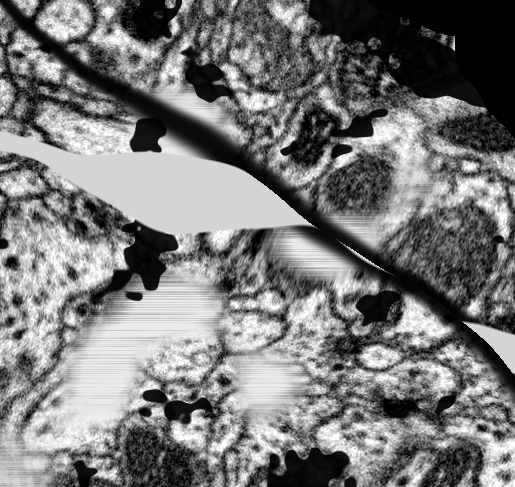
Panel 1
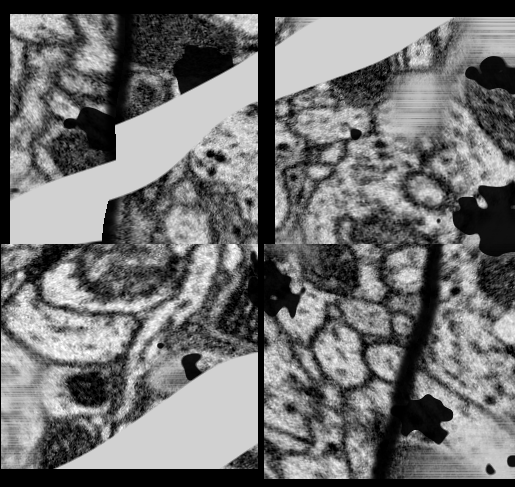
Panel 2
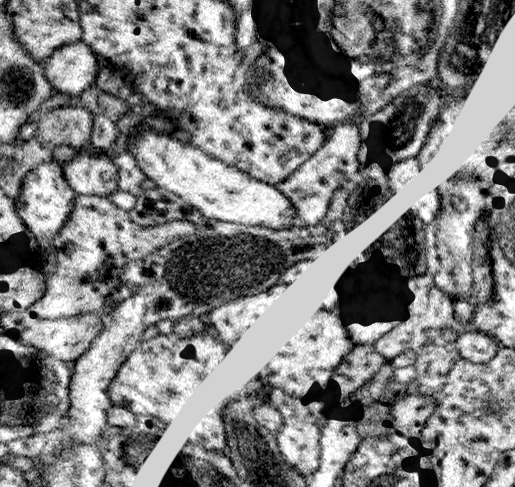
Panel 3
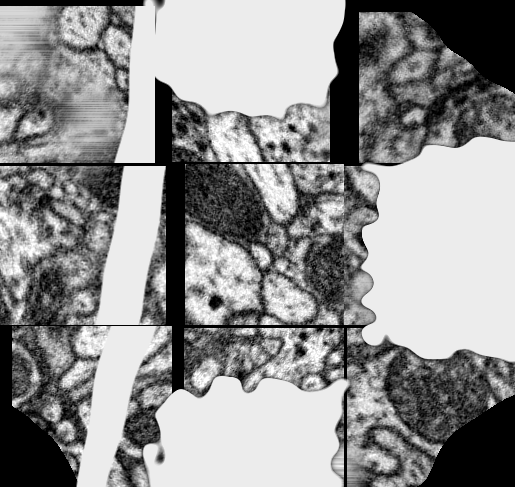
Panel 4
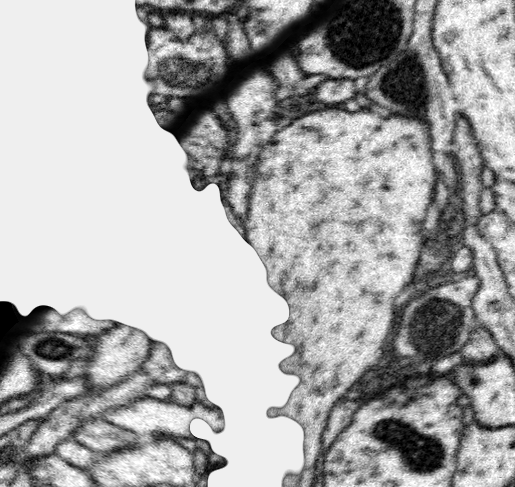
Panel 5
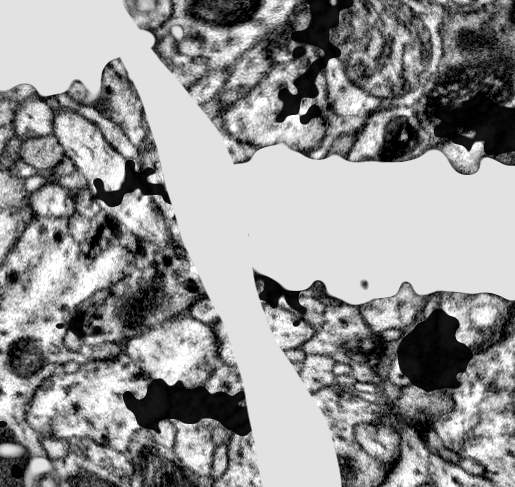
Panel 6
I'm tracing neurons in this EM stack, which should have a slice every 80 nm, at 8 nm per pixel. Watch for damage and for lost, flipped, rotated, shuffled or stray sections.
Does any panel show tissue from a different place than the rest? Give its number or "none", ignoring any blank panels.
5

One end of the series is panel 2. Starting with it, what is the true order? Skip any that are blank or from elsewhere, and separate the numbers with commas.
2, 4, 3, 1, 6

